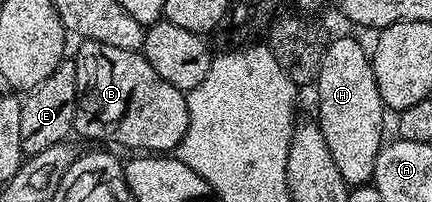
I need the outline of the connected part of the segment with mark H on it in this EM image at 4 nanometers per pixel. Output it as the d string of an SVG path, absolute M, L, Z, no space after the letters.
M333 36L324 52L322 67L314 82L315 89L316 113L320 116L318 124L322 139L326 139L326 147L330 147L334 167L342 171L342 179L349 186L369 184L374 175L374 163L380 154L380 146L386 141L386 110L374 79L369 50L363 49L352 37Z

